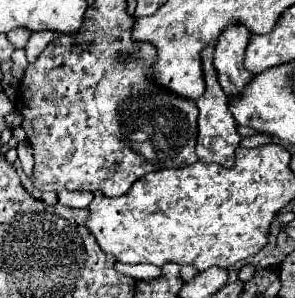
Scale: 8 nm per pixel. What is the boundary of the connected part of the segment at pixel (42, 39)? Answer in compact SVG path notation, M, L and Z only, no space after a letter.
M42 30L42 32L36 32L36 34L32 34L30 36L30 40L28 40L28 44L26 44L26 58L28 58L28 62L34 62L36 58L38 58L38 54L48 46L48 42L50 40L56 40L56 38L60 38L62 34L58 32L54 32L54 30Z

